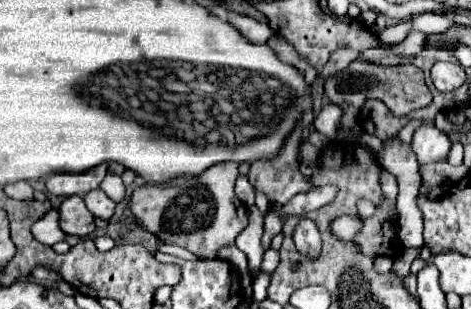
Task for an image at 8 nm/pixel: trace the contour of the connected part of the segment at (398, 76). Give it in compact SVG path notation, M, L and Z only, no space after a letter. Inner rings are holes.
M355 60L347 66L345 72L339 72L337 76L329 78L325 82L325 98L327 102L341 102L349 106L349 116L357 116L359 104L365 102L365 98L379 98L387 104L391 114L395 116L407 116L413 110L425 108L431 104L431 92L423 80L423 72L417 66L405 64L405 66L375 66L361 60Z

